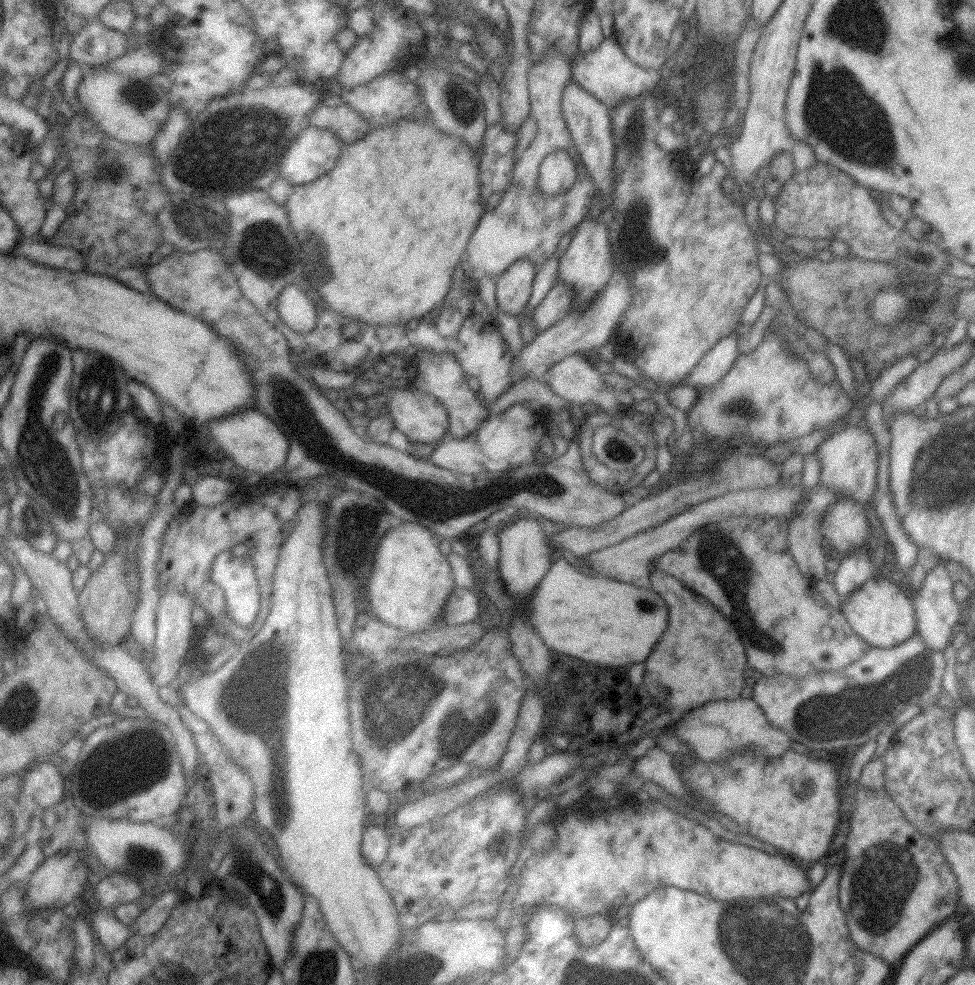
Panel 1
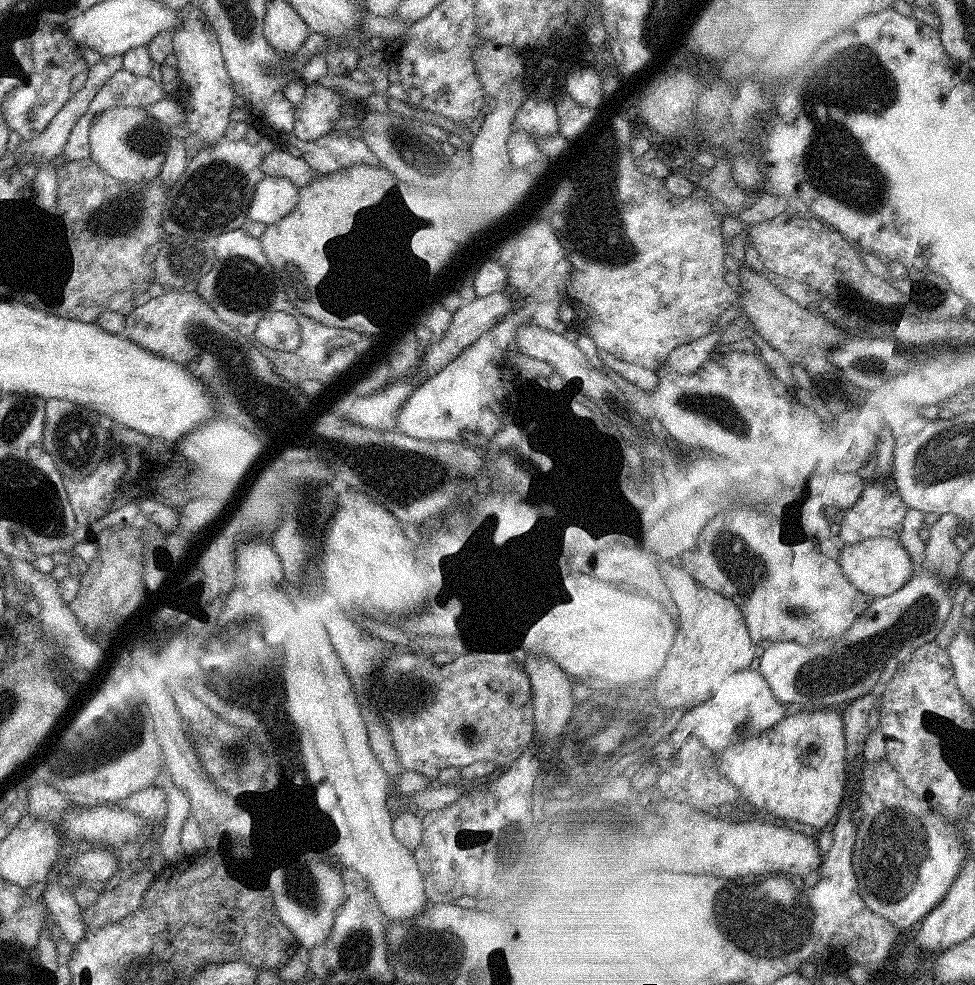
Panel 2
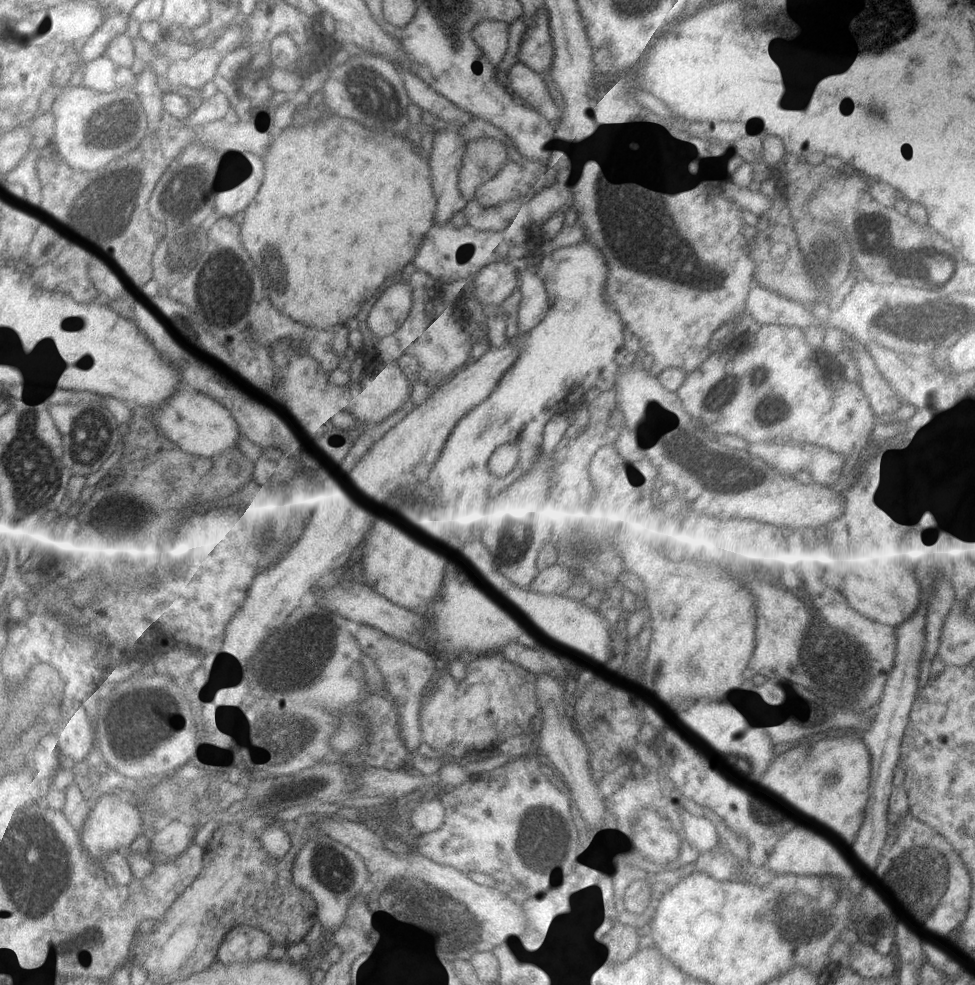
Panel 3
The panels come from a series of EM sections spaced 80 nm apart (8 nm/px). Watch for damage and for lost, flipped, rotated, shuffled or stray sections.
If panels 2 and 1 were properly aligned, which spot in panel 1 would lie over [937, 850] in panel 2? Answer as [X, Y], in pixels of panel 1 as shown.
[926, 885]

